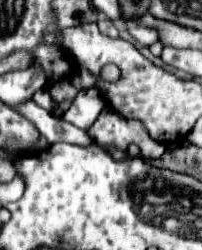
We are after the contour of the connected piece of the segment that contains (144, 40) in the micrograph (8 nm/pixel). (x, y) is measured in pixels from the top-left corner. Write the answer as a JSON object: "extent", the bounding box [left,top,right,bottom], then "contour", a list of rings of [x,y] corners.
{"extent":[130,26,158,46],"contour":[[[138,26],[138,28],[130,28],[130,34],[132,34],[132,38],[138,40],[142,46],[150,46],[152,42],[158,40],[158,34],[156,34],[154,30],[150,30],[150,28],[142,28],[142,26]]]}

